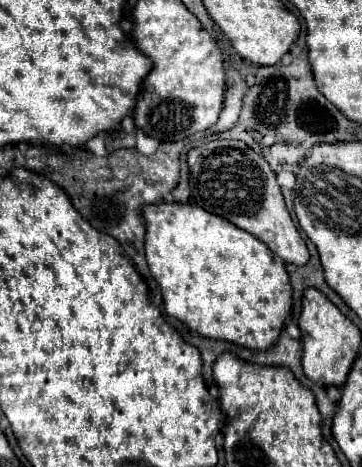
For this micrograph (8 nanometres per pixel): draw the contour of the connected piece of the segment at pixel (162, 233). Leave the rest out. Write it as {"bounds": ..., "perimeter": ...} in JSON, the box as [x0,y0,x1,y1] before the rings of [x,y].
{"bounds":[141,203,293,349],"perimeter":[[[151,203],[141,207],[141,215],[145,221],[145,259],[161,287],[167,315],[183,321],[203,337],[233,341],[249,349],[263,349],[275,343],[275,335],[283,329],[293,301],[283,259],[251,233],[189,203]]]}

